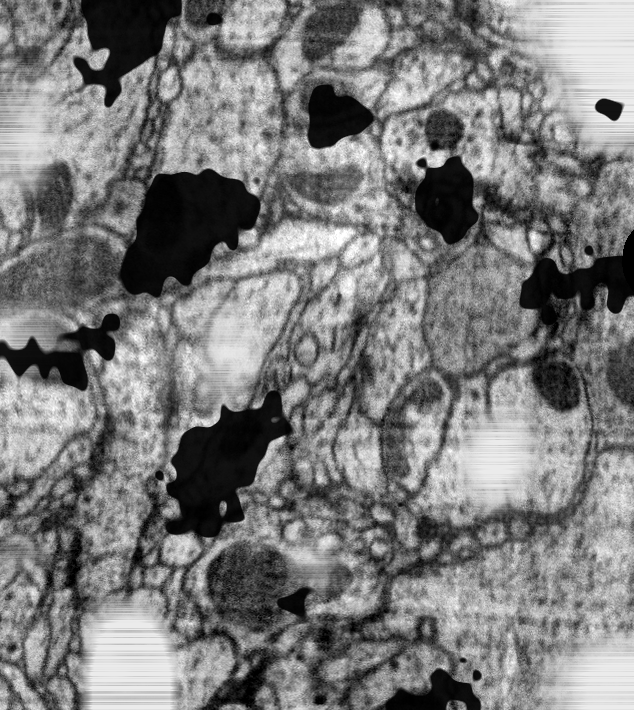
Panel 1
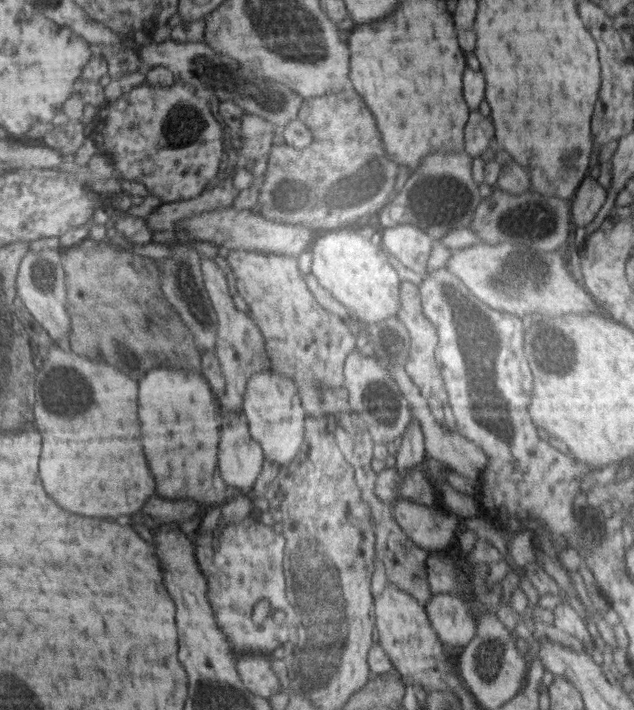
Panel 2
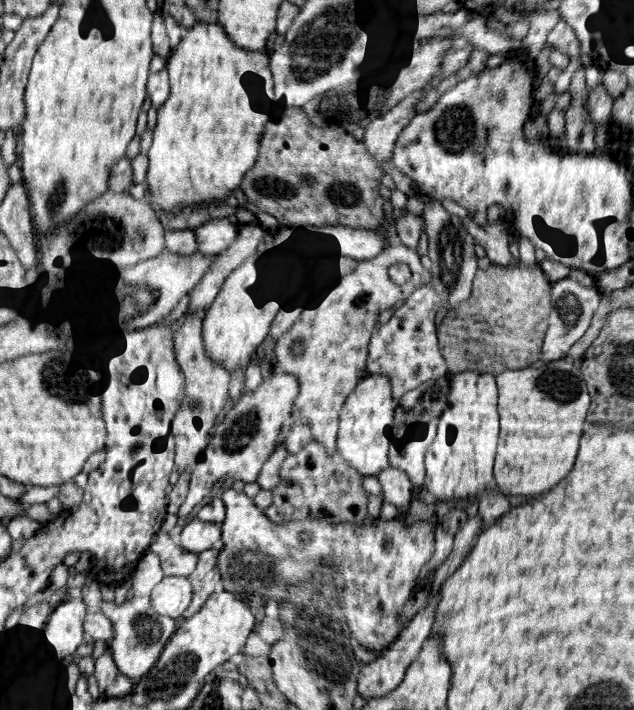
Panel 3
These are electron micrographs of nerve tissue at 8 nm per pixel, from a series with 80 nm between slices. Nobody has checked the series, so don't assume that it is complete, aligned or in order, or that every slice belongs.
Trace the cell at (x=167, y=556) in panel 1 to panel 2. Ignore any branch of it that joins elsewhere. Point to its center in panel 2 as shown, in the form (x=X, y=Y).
(x=426, y=527)

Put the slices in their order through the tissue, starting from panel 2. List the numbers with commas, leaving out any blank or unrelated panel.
2, 3, 1

